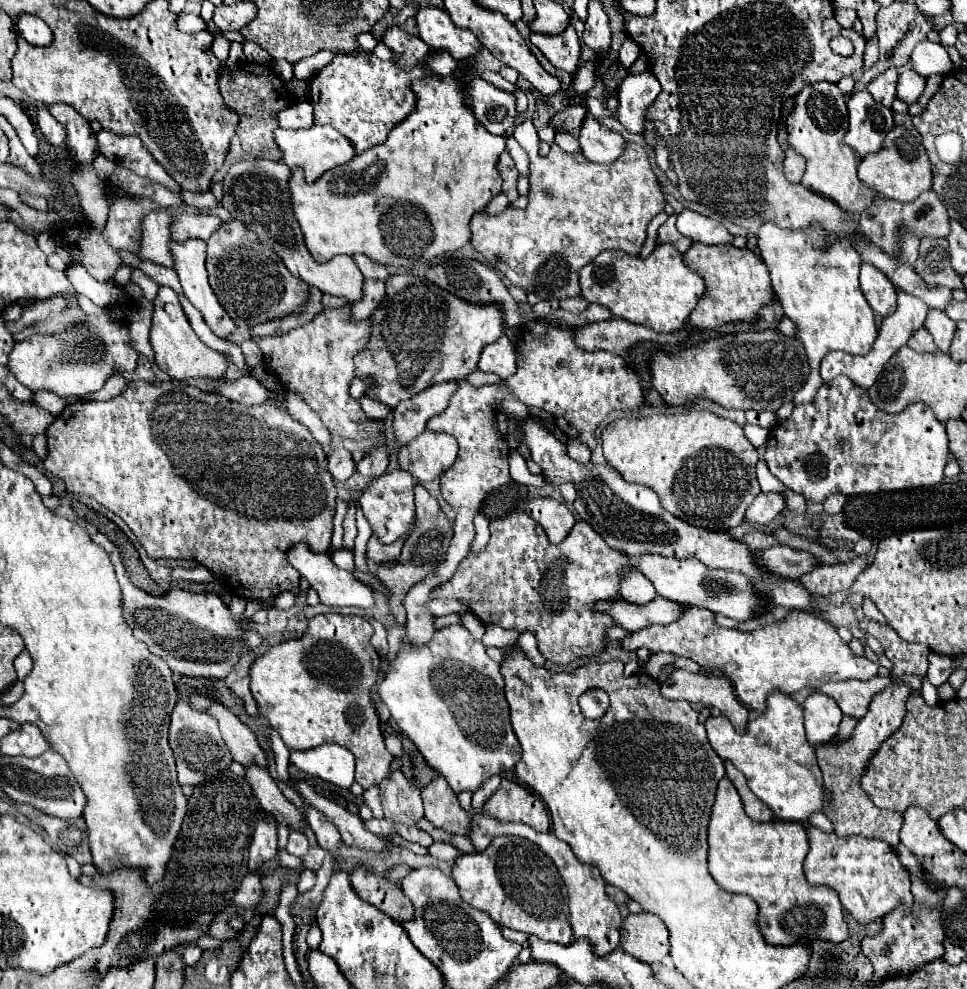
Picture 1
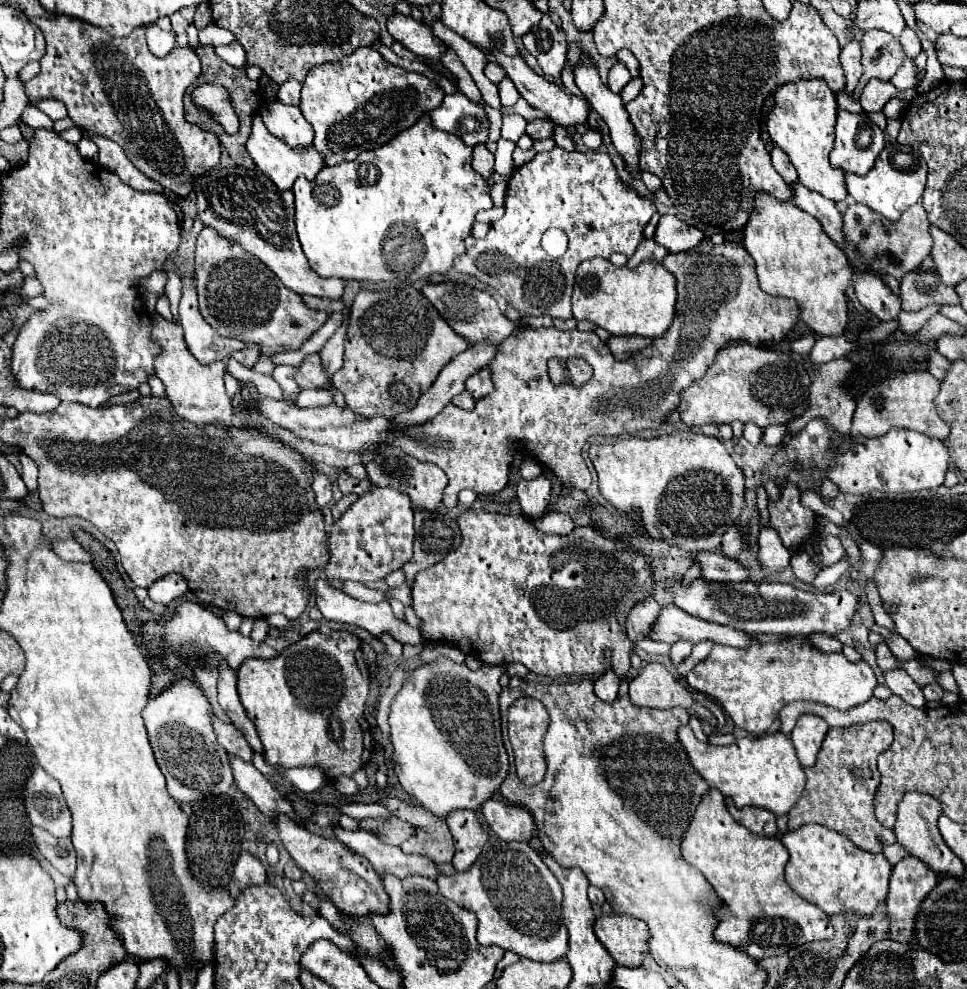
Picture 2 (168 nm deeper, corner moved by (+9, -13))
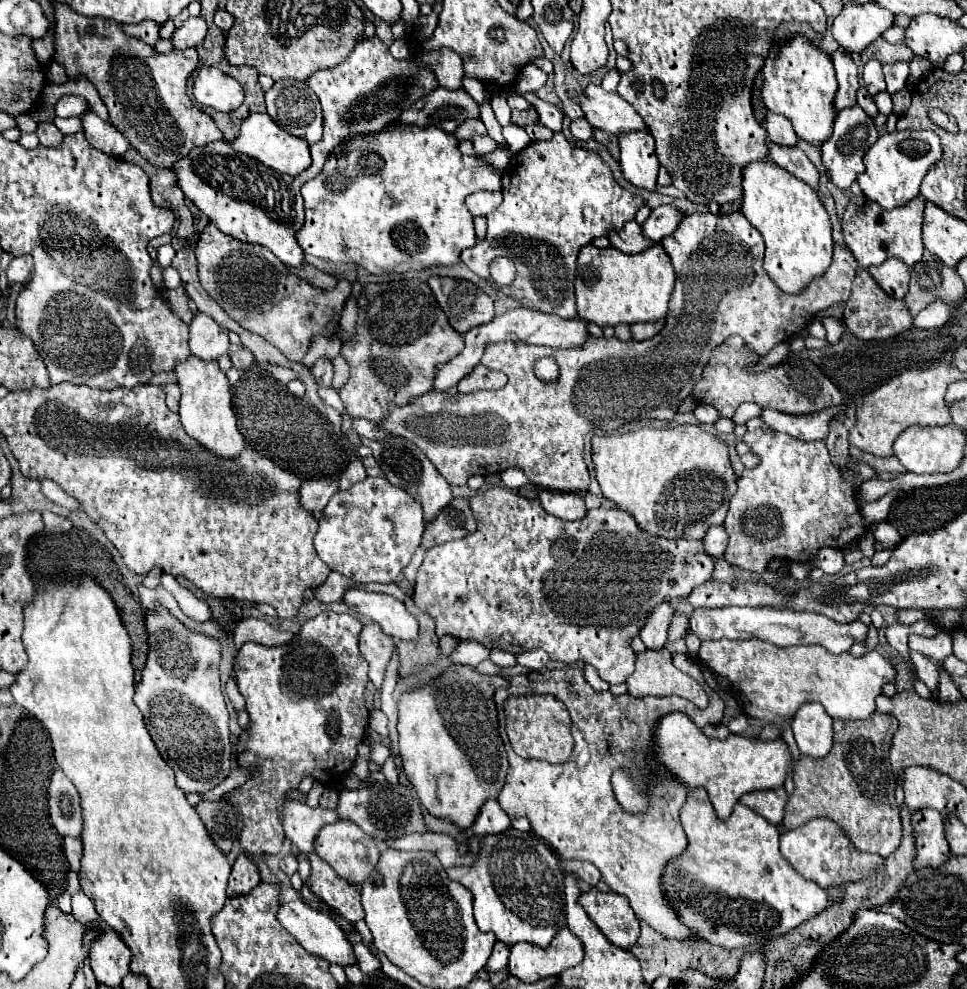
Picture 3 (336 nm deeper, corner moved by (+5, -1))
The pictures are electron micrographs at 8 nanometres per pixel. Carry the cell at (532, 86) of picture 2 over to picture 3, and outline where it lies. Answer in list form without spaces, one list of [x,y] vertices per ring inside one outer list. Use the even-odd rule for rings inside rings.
[[[588,84],[584,94],[570,90],[568,96],[572,102],[580,104],[584,118],[594,128],[606,130],[616,136],[630,130],[646,130],[644,120],[626,100],[618,96],[618,92],[606,92],[602,86]]]

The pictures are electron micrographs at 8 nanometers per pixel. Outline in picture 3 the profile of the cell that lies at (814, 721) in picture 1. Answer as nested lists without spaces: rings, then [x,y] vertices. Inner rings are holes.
[[[808,702],[794,716],[794,740],[802,754],[822,758],[832,748],[832,718],[818,702]]]

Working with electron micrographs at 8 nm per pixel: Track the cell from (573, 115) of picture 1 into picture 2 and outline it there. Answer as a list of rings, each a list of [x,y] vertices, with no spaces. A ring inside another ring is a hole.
[[[532,120],[528,122],[526,126],[526,134],[532,138],[532,140],[542,140],[542,138],[552,138],[552,130],[554,130],[554,124],[550,120]]]

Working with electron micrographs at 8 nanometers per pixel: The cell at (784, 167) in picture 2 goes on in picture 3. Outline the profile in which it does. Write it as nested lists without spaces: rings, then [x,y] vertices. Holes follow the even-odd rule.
[[[770,114],[766,116],[766,132],[768,132],[768,140],[772,144],[778,144],[778,146],[788,146],[788,148],[794,148],[798,146],[798,136],[792,128],[792,124],[782,118],[780,114]]]

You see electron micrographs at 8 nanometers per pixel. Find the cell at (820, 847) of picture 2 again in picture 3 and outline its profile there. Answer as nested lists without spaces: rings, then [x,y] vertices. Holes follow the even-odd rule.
[[[812,818],[804,826],[784,832],[780,836],[780,852],[798,874],[816,882],[824,890],[844,886],[848,882],[866,882],[884,866],[882,856],[858,850],[844,834],[844,830],[830,818]]]

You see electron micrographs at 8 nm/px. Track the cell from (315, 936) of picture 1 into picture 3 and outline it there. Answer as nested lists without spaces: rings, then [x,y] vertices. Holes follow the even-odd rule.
[[[298,900],[298,902],[284,902],[280,912],[278,912],[278,920],[282,922],[282,926],[294,938],[298,938],[298,942],[306,948],[306,952],[310,952],[310,954],[314,954],[318,958],[324,958],[328,964],[338,964],[342,968],[358,964],[350,940],[346,938],[346,934],[336,926],[336,922],[326,912],[318,912],[318,910],[314,910],[312,906],[308,906],[302,900]]]

